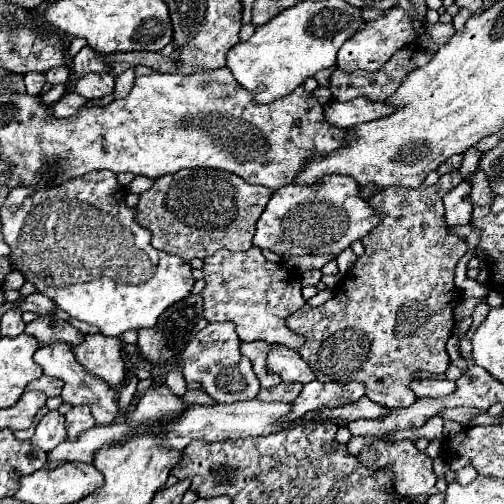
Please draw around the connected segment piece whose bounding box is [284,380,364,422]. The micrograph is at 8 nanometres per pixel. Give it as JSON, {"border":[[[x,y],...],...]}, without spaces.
{"border":[[[312,380],[312,382],[304,384],[300,396],[296,398],[296,402],[292,402],[292,410],[284,418],[284,422],[296,420],[296,418],[300,418],[306,412],[312,412],[316,408],[348,404],[352,400],[360,400],[362,396],[364,396],[364,384],[362,382],[350,382],[350,384],[328,382],[328,384],[322,384],[318,380]]]}

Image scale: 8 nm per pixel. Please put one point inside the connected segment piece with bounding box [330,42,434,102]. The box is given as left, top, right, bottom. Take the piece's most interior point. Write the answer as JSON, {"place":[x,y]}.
{"place":[378,85]}

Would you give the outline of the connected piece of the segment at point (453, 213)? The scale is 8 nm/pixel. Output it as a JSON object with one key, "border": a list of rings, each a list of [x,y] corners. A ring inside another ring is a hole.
{"border":[[[462,180],[456,188],[452,188],[442,200],[446,208],[446,222],[448,226],[456,224],[468,224],[472,222],[472,200],[470,200],[470,182]]]}

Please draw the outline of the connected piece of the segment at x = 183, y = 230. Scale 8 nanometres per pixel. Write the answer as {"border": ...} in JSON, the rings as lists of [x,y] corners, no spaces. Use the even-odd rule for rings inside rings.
{"border":[[[204,168],[184,170],[156,178],[154,186],[140,194],[136,220],[152,232],[154,248],[176,254],[184,260],[208,258],[222,248],[244,252],[252,248],[256,222],[272,192],[272,188],[248,184],[232,172]]]}

